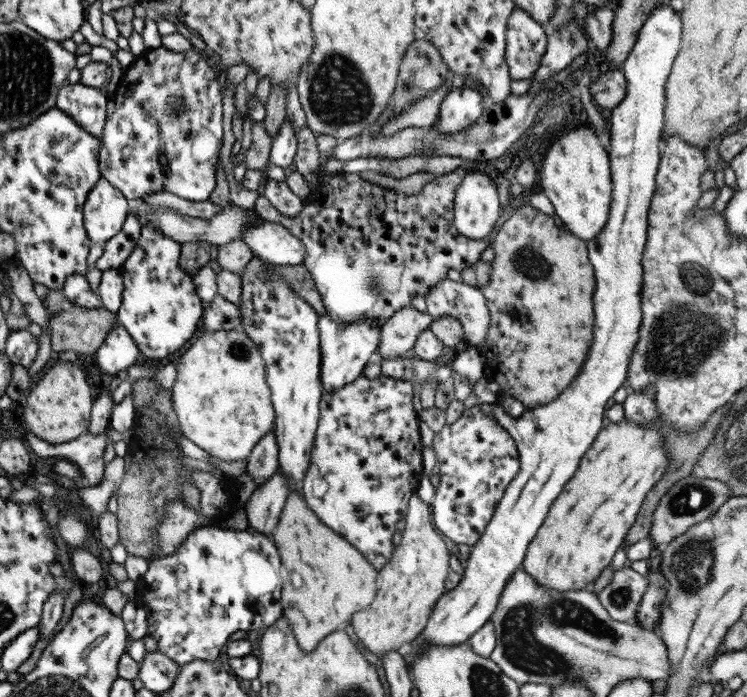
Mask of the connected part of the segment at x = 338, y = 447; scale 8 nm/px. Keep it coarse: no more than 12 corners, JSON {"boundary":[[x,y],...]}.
{"boundary":[[412,383],[323,394],[300,486],[378,572],[425,475]]}

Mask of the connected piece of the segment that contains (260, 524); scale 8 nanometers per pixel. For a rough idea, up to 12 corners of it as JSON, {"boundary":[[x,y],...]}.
{"boundary":[[279,469],[257,486],[249,528],[270,537],[289,494]]}

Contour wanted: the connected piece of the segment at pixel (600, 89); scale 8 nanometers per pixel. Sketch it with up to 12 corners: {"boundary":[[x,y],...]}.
{"boundary":[[620,68],[604,70],[589,85],[592,100],[613,109],[624,100]]}

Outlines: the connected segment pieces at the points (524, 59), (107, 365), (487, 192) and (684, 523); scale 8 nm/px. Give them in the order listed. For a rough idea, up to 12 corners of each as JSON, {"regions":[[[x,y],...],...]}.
{"regions":[[[518,7],[508,18],[505,60],[532,79],[548,31]],[[119,322],[95,352],[106,381],[137,364],[138,345]],[[482,167],[453,200],[454,226],[487,237],[502,218],[496,184]],[[720,480],[676,482],[654,511],[653,546],[666,545],[730,498]]]}

